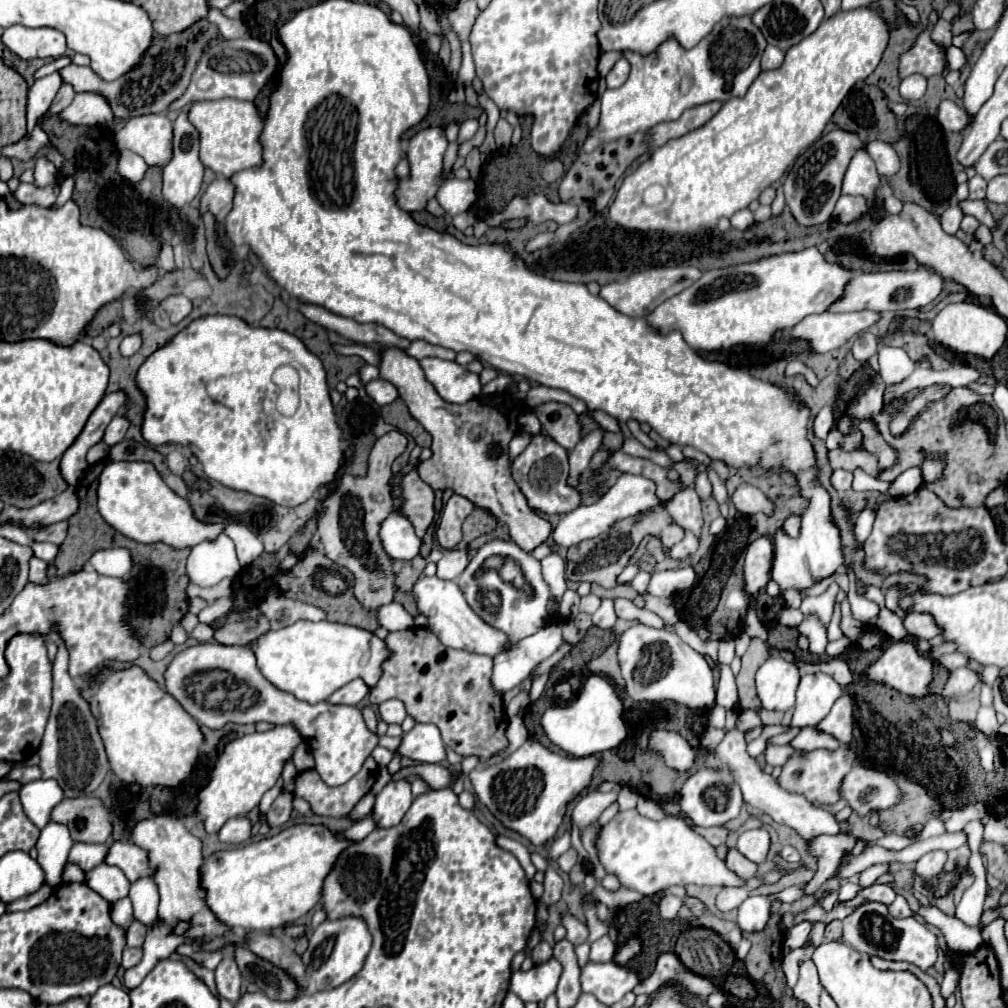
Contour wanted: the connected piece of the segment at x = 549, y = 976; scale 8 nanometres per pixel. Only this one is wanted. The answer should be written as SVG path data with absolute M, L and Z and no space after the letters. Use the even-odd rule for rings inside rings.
M558 960L538 964L528 972L514 972L510 980L510 992L518 994L524 1002L544 1002L550 994L556 992L562 966ZM550 988L550 990L548 990Z

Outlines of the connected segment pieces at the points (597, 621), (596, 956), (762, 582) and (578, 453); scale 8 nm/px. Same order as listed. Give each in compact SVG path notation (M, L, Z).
M602 600L602 606L592 614L592 622L598 628L612 630L616 624L616 614L614 614L614 602L612 600Z
M602 936L596 942L592 942L592 950L590 950L592 962L612 962L614 954L616 954L616 944L610 936Z
M758 538L746 548L744 580L748 594L759 592L768 584L768 568L772 568L772 542L770 538Z
M594 430L584 440L580 440L576 444L576 448L570 452L568 484L572 484L572 488L576 488L580 484L580 478L588 470L588 462L592 458L594 450L600 446L600 442L602 442L602 430Z

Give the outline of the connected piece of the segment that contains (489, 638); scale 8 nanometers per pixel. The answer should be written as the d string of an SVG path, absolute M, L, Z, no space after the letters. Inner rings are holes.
M422 576L416 584L414 584L414 596L418 600L418 608L420 612L428 618L428 628L442 640L444 646L450 648L462 648L468 652L476 652L482 656L490 656L494 658L500 652L506 652L512 642L508 640L508 636L504 636L504 632L500 632L498 628L492 628L490 624L486 624L464 600L464 594L460 592L460 588L456 586L456 582L450 580L440 580L440 578L428 578Z

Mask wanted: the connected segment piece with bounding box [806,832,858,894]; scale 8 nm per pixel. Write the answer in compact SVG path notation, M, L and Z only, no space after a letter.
M836 834L836 836L816 836L812 844L808 844L808 854L818 860L818 872L814 880L806 886L806 894L814 894L822 888L822 884L836 874L842 860L852 854L852 848L858 844L858 838L852 834Z

